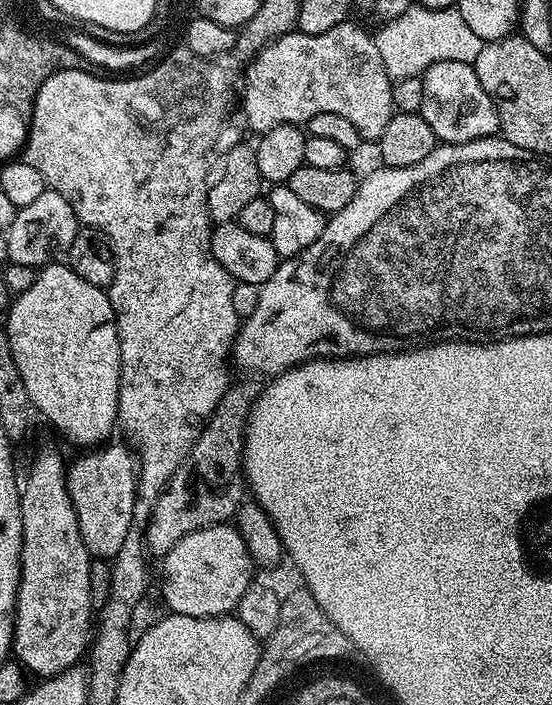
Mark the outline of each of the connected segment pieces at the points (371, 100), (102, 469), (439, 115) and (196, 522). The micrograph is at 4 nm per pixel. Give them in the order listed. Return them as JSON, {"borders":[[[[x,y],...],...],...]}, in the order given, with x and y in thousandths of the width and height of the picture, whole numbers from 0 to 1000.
{"borders":[[[[625,31],[605,37],[605,43],[591,43],[591,48],[554,48],[531,43],[496,58],[487,58],[449,87],[438,102],[431,153],[442,157],[444,173],[464,186],[464,190],[487,187],[496,184],[496,179],[513,176],[543,179],[572,162],[605,160],[620,163],[627,173],[641,177],[641,184],[649,184],[654,200],[687,200],[714,160],[714,113],[694,92],[676,47],[667,47],[663,41],[638,33]]],[[[190,628],[121,660],[123,694],[141,729],[152,773],[168,790],[207,791],[221,780],[239,745],[239,725],[246,716],[246,677],[250,654],[234,631]]],[[[833,87],[786,88],[764,106],[764,150],[759,162],[779,176],[792,200],[808,204],[859,201],[906,187],[899,146],[873,128],[855,91]]],[[[458,532],[415,546],[362,613],[339,650],[304,682],[304,689],[275,721],[263,749],[263,773],[281,787],[299,789],[337,760],[380,745],[411,742],[431,721],[444,698],[440,628],[451,587],[476,556],[476,540]]]]}

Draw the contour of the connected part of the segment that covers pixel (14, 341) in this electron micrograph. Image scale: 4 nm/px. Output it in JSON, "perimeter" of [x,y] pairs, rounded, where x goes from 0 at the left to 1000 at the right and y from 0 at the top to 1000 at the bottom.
{"perimeter":[[[89,372],[74,379],[62,406],[20,427],[11,444],[18,502],[25,502],[25,519],[40,530],[53,574],[63,583],[67,579],[120,623],[159,630],[152,633],[181,633],[214,601],[217,481],[207,440],[190,410],[156,400],[156,394],[141,394],[121,373],[105,373]]]}

